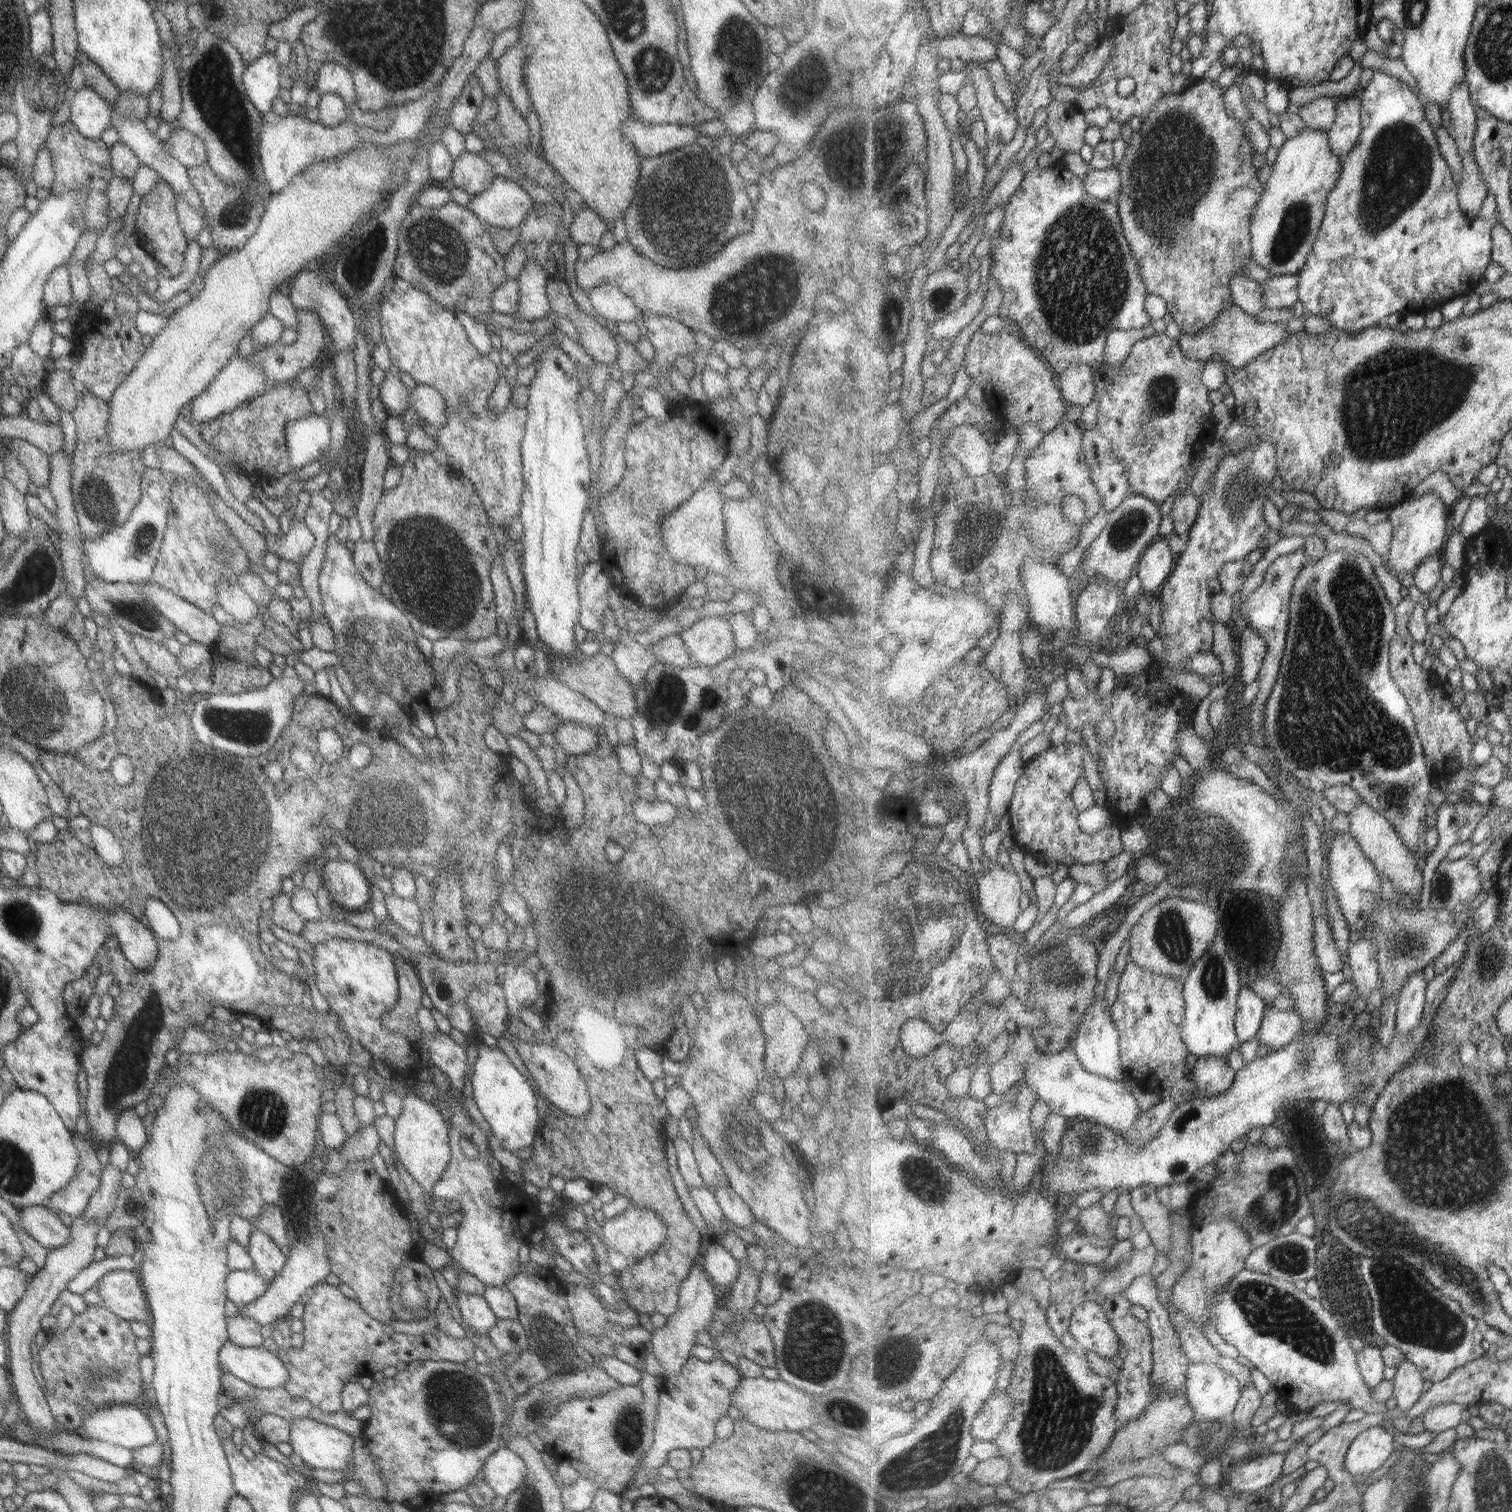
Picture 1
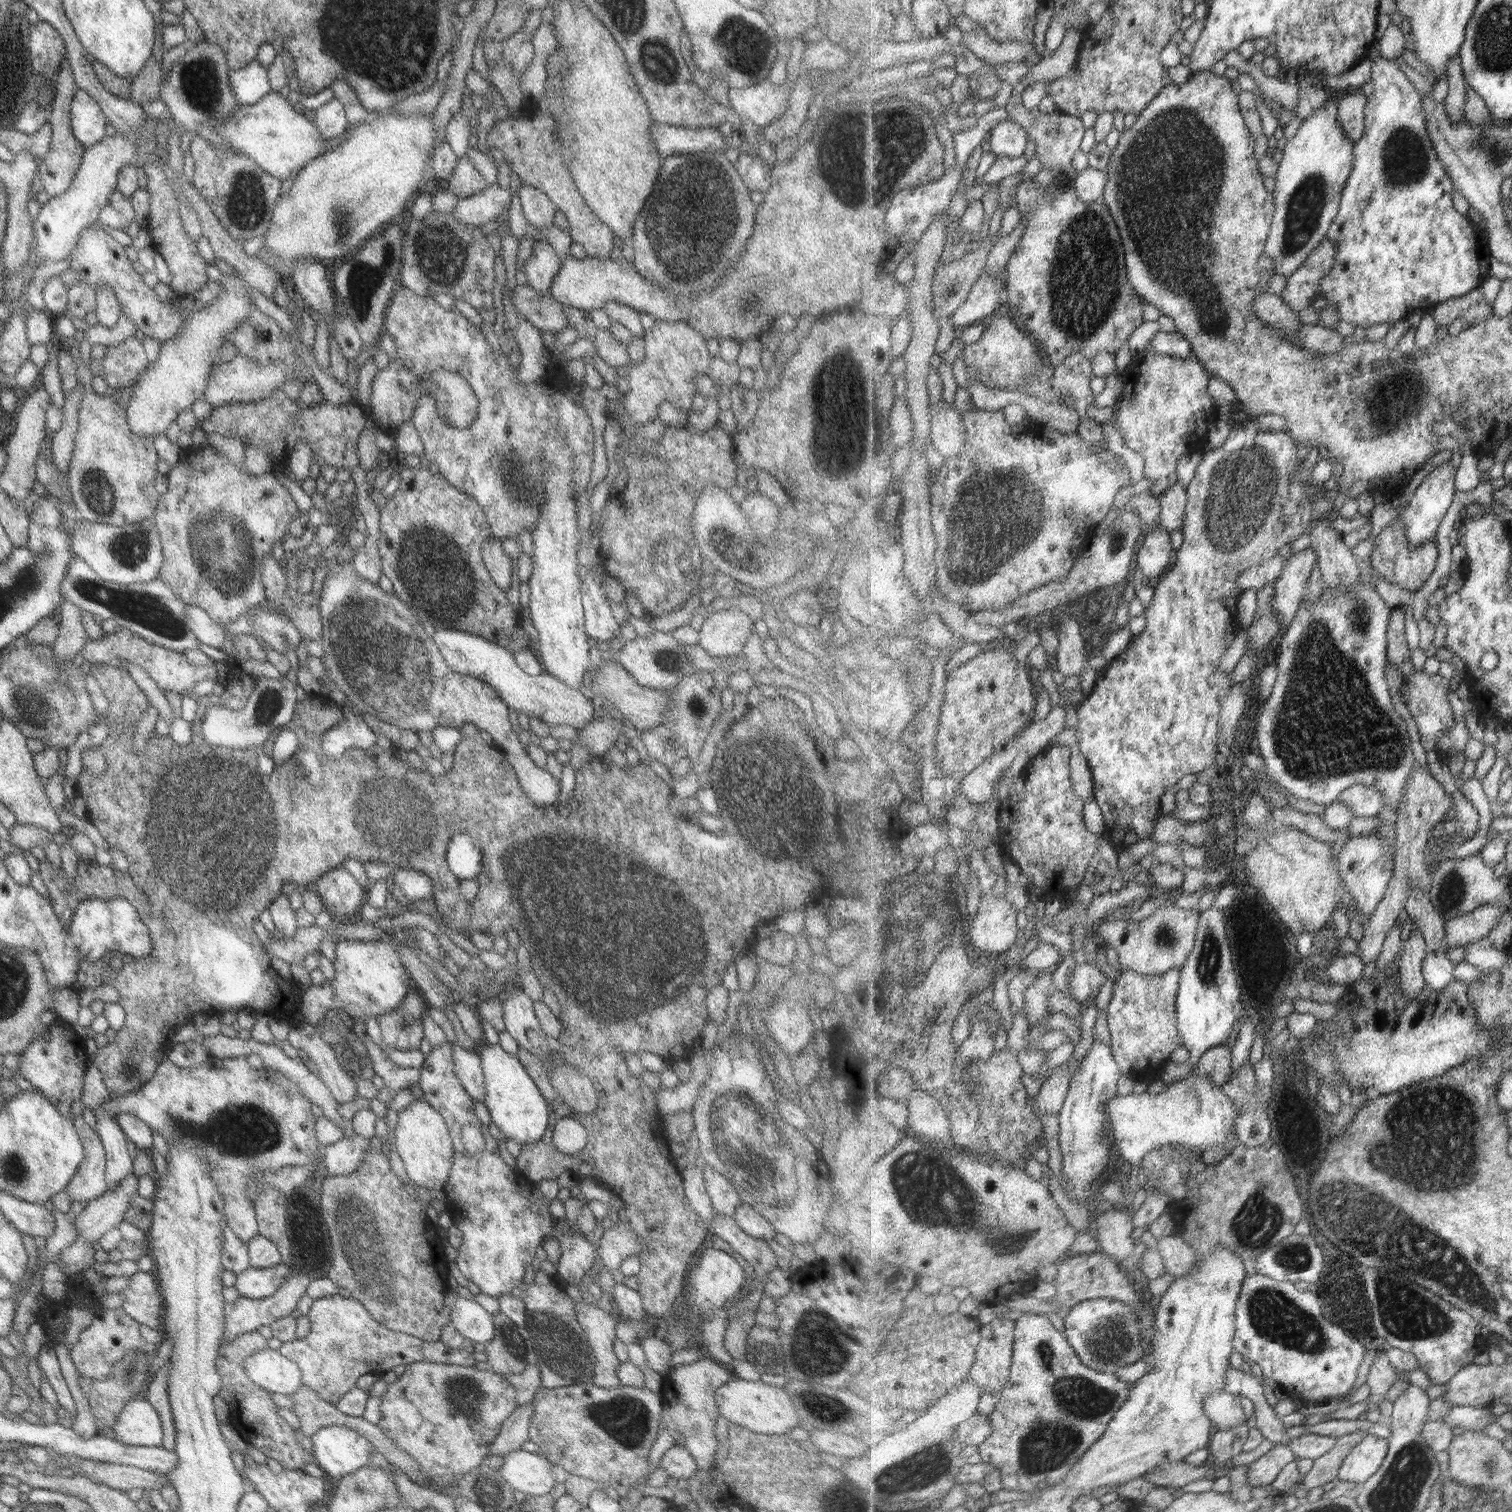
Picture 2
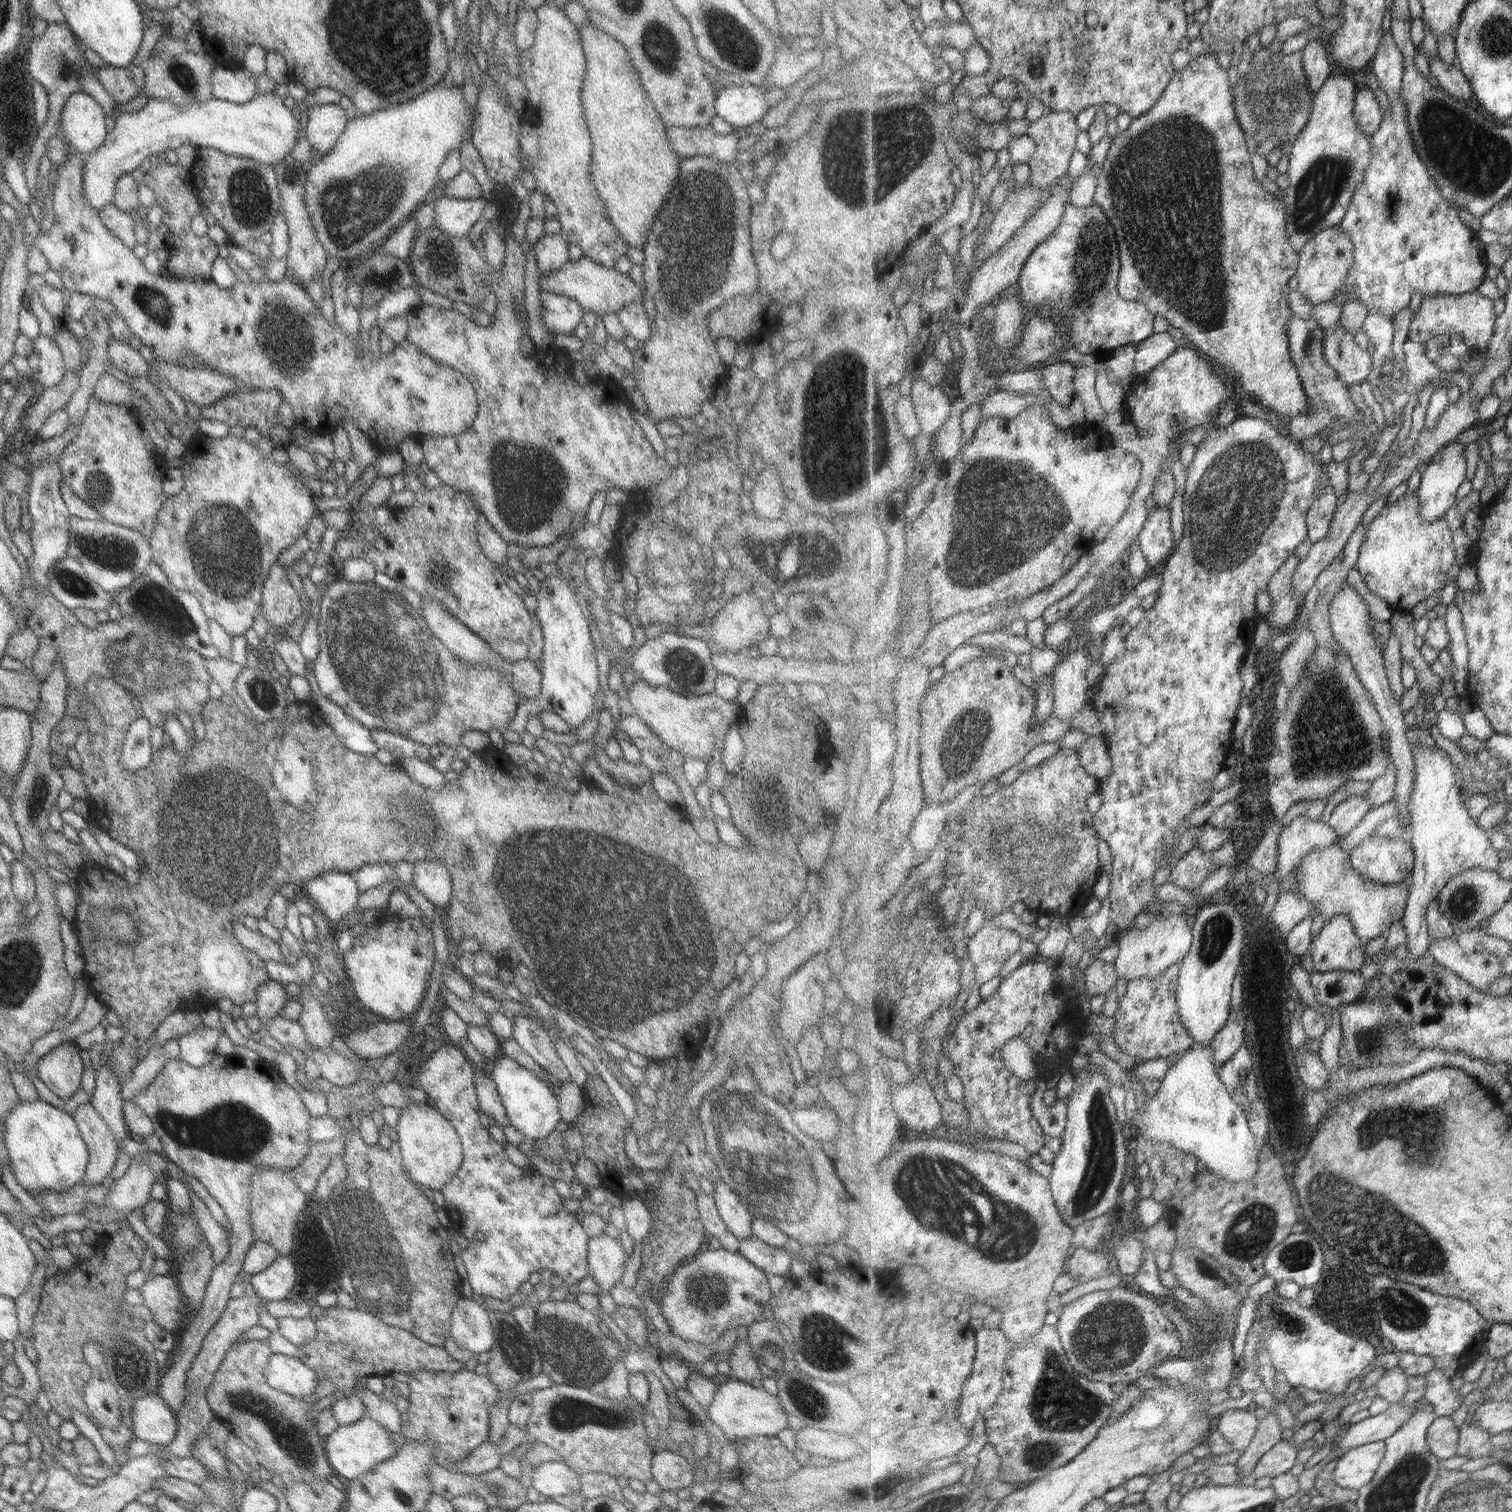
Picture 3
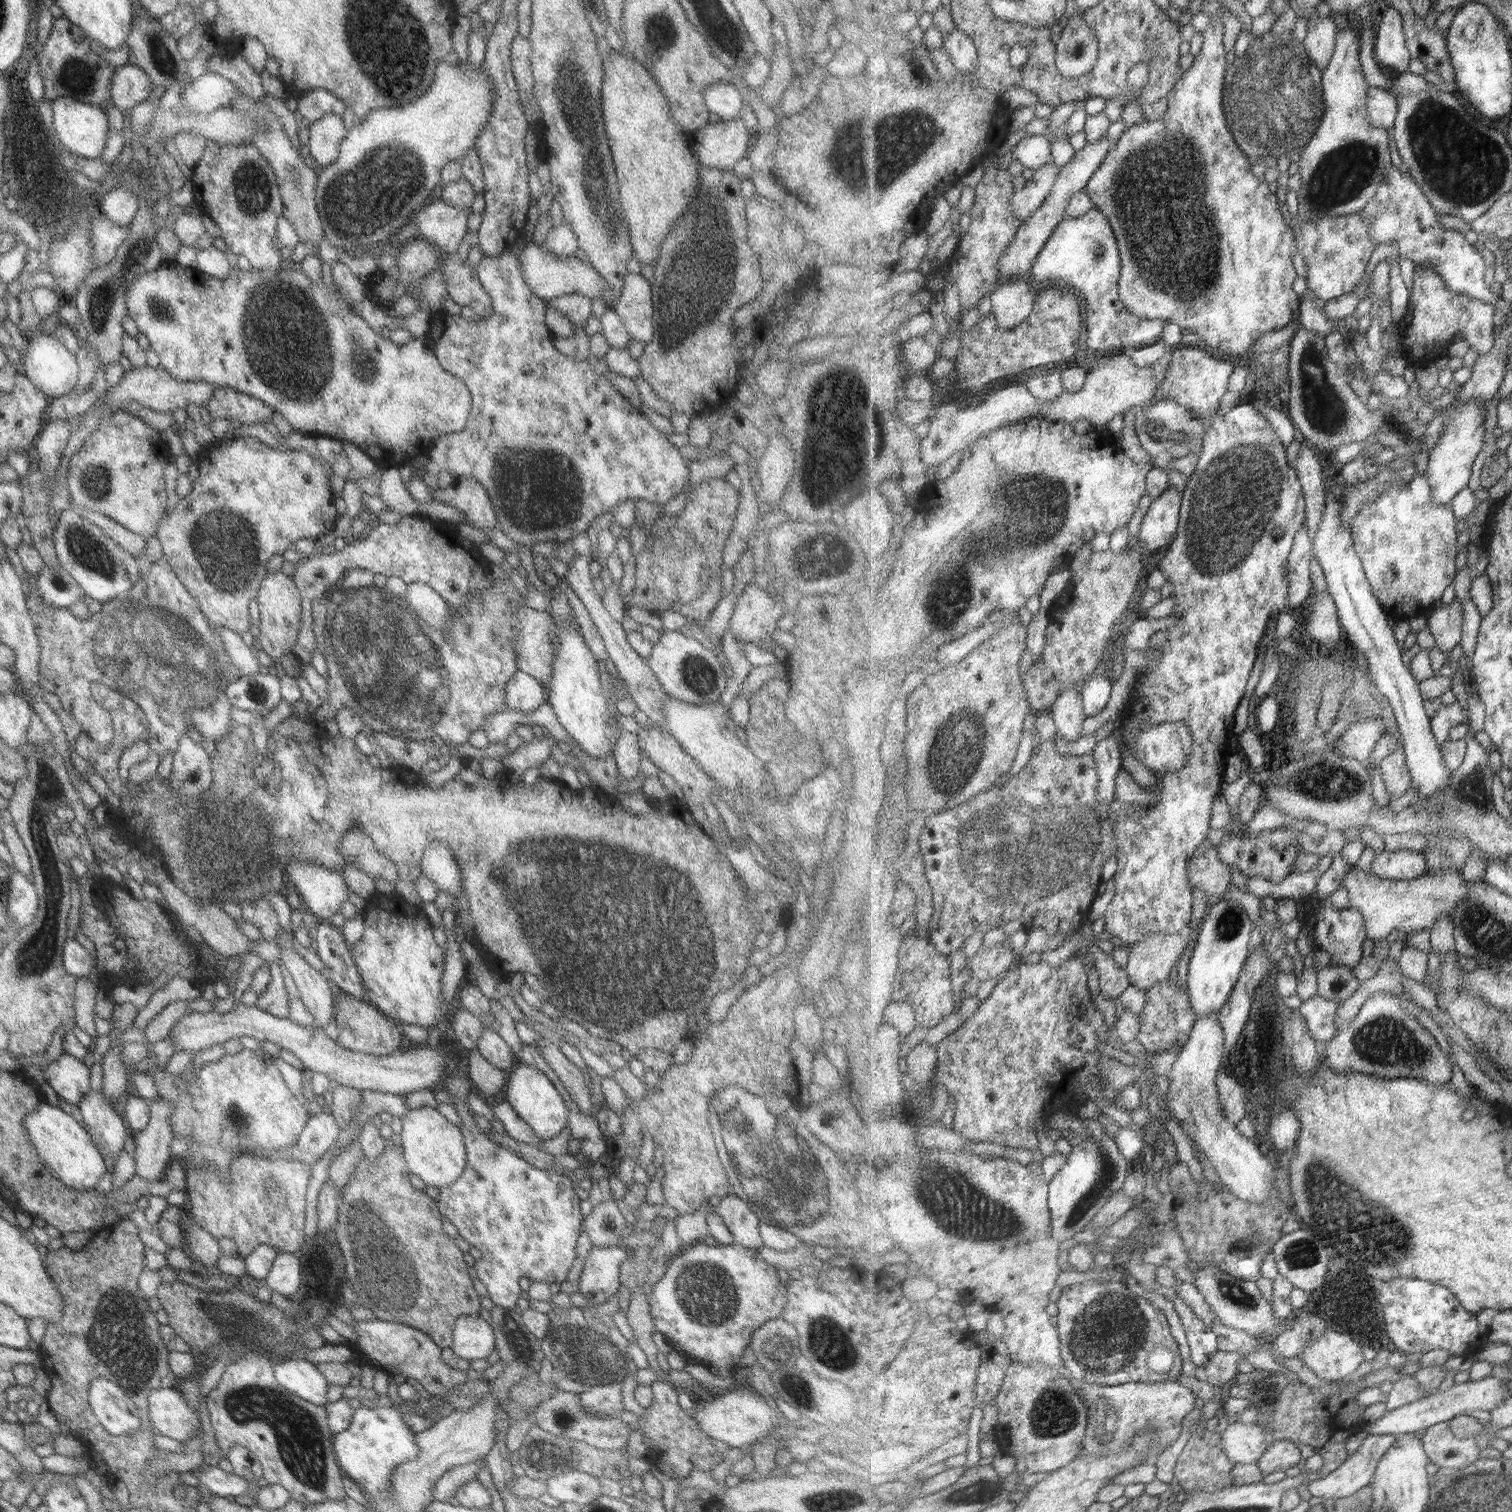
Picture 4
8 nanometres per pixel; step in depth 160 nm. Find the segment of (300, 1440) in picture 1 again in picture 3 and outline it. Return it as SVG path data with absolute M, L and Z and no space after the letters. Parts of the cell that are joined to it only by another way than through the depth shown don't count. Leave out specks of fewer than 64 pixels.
M361 1417L347 1426L338 1426L329 1436L323 1438L323 1454L340 1480L355 1480L364 1472L371 1470L376 1464L394 1456L393 1444L389 1434L377 1422Z

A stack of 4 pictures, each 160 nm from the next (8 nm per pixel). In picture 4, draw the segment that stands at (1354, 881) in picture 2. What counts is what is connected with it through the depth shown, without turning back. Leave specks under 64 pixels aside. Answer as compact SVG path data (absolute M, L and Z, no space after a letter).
M1384 850L1380 855L1375 855L1371 863L1371 872L1375 876L1393 881L1411 881L1419 879L1419 877L1431 872L1429 868L1430 866L1428 865L1425 854L1415 852L1414 850Z

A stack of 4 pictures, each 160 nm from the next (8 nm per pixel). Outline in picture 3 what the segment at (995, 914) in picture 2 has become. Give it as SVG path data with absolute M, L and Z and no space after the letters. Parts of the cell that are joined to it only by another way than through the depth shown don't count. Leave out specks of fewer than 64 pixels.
M986 920L983 927L968 939L970 961L974 966L987 959L1011 958L1019 952L1022 940L1009 928L994 926L993 920Z

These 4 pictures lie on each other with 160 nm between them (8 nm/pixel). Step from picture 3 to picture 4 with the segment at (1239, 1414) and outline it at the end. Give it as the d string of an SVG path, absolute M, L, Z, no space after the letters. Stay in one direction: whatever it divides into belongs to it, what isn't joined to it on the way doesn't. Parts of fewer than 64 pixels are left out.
M1231 1421L1221 1434L1222 1448L1234 1463L1258 1463L1267 1453L1265 1431L1257 1422L1244 1424Z

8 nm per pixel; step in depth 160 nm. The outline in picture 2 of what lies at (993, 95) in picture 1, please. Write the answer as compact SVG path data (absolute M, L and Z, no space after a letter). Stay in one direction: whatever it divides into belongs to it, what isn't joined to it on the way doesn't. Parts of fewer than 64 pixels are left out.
M1009 117L991 130L990 143L996 155L1019 158L1029 144L1027 131Z

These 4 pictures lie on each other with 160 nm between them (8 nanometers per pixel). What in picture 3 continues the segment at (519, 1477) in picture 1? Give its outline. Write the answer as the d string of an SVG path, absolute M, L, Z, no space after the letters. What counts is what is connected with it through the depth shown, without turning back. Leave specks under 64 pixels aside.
M544 1462L532 1470L530 1486L548 1500L579 1494L580 1474L563 1462Z

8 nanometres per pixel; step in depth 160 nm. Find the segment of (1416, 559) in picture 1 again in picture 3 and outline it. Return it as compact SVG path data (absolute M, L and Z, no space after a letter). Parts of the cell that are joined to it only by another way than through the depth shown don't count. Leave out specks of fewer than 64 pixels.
M1452 442L1440 451L1430 461L1422 475L1420 486L1417 488L1417 495L1420 496L1422 506L1422 517L1426 521L1442 519L1447 511L1455 506L1458 501L1458 492L1463 483L1467 481L1467 458L1465 458L1465 444Z

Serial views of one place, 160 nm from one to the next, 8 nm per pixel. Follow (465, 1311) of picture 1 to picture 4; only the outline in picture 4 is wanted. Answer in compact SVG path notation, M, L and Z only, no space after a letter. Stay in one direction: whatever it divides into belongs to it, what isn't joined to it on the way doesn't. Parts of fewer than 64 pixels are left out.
M477 1314L459 1315L451 1332L450 1349L461 1360L473 1362L486 1359L494 1350L492 1326Z

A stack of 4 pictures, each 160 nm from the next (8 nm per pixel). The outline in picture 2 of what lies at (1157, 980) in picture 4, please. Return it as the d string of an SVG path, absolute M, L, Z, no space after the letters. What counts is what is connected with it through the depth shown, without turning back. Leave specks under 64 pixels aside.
M1166 904L1140 922L1128 922L1125 918L1106 918L1097 923L1096 939L1105 940L1117 949L1121 971L1135 971L1143 975L1165 975L1166 972L1182 969L1194 952L1196 936L1201 922L1201 914L1177 908L1175 904Z

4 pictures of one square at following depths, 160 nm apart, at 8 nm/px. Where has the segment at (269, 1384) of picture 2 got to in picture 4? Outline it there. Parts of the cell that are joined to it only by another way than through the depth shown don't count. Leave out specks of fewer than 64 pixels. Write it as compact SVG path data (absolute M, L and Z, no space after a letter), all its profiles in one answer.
M290 1359L272 1365L275 1382L286 1392L300 1400L325 1407L327 1402L327 1382L321 1376L317 1365L310 1364L305 1359Z

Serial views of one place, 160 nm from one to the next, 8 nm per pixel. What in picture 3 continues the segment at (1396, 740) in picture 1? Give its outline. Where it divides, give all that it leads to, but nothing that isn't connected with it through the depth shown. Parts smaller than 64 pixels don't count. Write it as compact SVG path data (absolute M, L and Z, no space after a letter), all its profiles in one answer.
M1317 643L1315 656L1309 668L1307 674L1303 676L1303 682L1297 684L1297 688L1293 690L1289 708L1282 712L1275 711L1276 721L1271 723L1274 747L1268 759L1268 802L1276 821L1285 818L1297 801L1319 799L1326 802L1329 796L1338 790L1339 785L1343 786L1349 780L1373 782L1385 774L1389 763L1393 763L1389 741L1388 750L1383 749L1385 726L1382 716L1376 709L1369 691L1360 681L1348 652L1342 646L1340 652L1334 652L1334 650L1321 648Z

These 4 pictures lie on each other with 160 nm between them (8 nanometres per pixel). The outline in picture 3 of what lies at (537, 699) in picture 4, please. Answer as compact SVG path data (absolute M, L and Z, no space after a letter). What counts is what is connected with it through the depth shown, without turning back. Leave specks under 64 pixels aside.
M517 660L510 663L510 682L519 699L533 700L540 691L541 673L533 660Z

